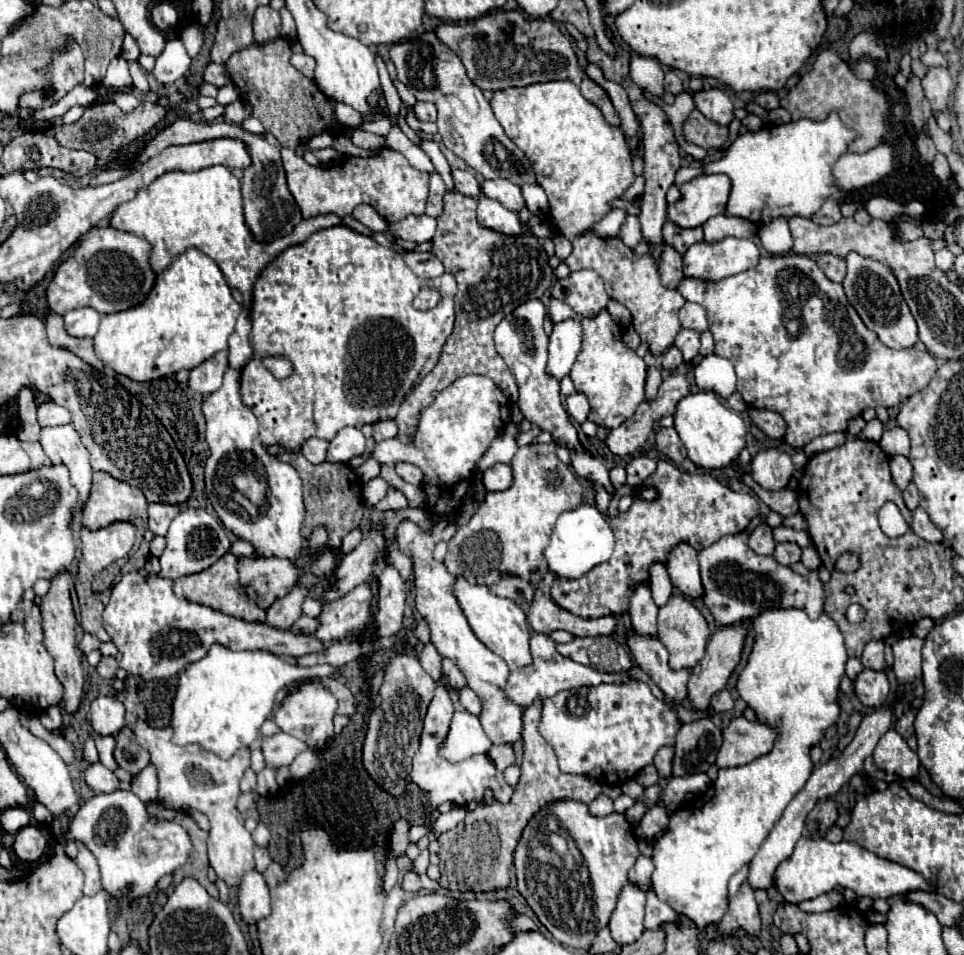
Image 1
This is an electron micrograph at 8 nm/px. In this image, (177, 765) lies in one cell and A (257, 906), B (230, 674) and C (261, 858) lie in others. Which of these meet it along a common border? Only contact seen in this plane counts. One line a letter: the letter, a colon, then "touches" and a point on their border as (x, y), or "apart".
A: touches (243, 875)
B: touches (202, 747)
C: touches (253, 857)

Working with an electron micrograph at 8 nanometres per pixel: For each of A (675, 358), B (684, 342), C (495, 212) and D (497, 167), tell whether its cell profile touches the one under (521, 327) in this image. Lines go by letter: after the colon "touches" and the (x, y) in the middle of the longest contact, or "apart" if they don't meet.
A: apart
B: apart
C: apart
D: apart

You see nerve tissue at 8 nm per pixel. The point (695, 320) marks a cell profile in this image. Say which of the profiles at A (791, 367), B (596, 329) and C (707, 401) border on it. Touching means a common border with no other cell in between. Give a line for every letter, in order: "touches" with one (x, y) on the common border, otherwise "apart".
A: touches (704, 309)
B: apart
C: apart

